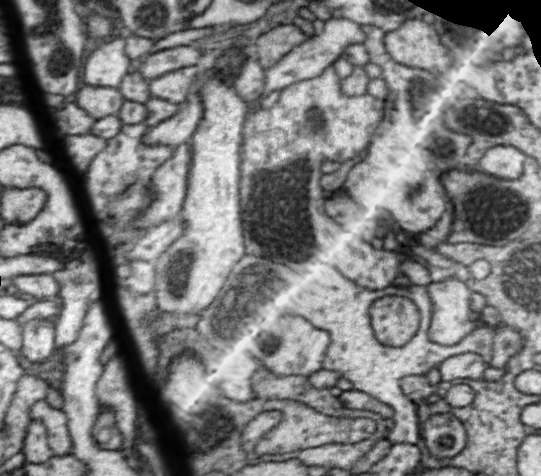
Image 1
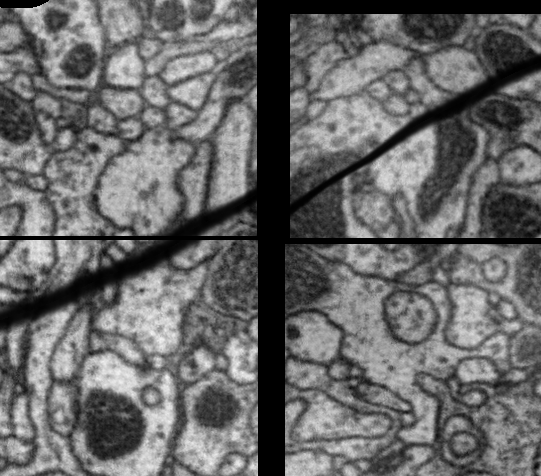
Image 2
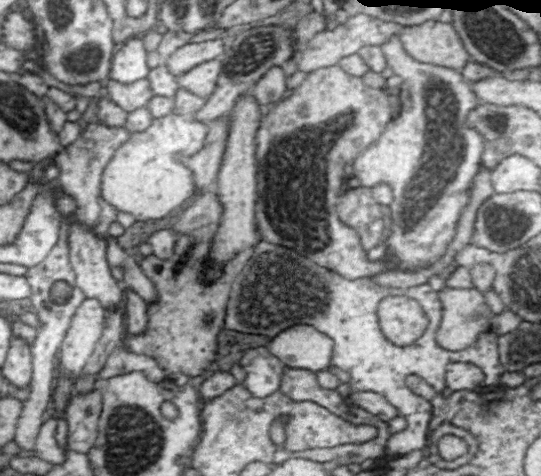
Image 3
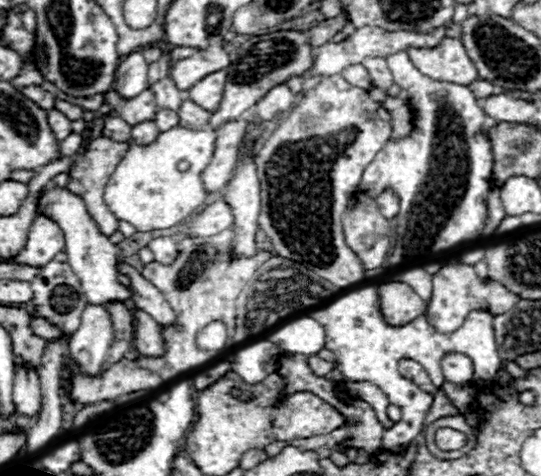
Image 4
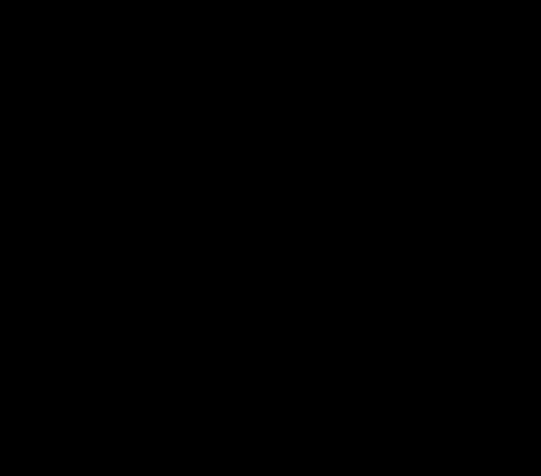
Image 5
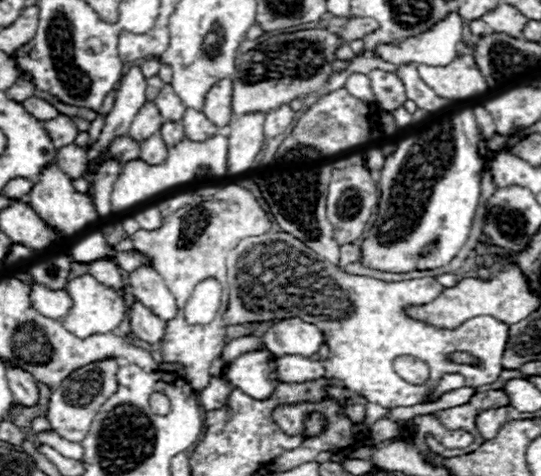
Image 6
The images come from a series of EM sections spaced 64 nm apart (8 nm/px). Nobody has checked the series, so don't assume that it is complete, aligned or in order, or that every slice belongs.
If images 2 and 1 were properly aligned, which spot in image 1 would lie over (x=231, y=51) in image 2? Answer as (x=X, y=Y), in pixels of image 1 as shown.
(x=217, y=47)

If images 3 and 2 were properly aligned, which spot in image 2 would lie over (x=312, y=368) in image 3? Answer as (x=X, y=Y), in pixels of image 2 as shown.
(x=319, y=358)

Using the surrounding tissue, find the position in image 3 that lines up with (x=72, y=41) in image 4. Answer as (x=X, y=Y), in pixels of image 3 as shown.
(x=69, y=34)

